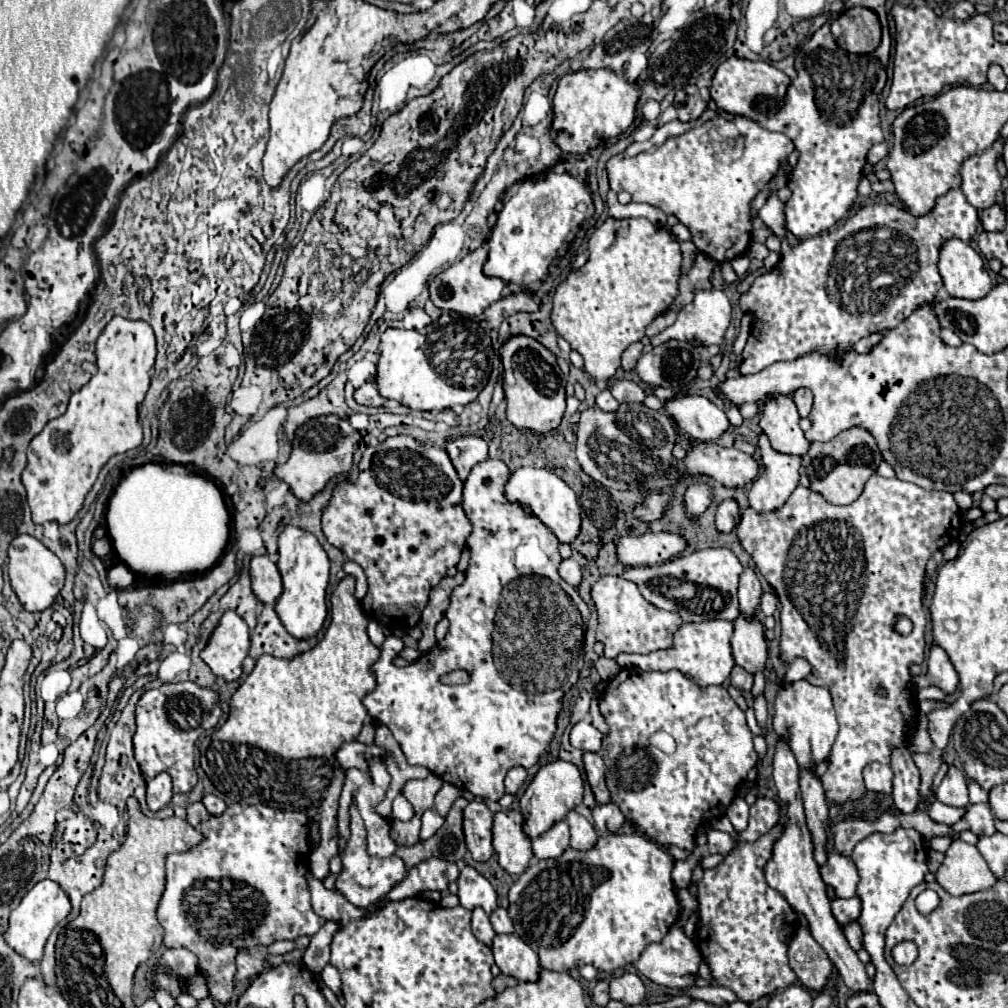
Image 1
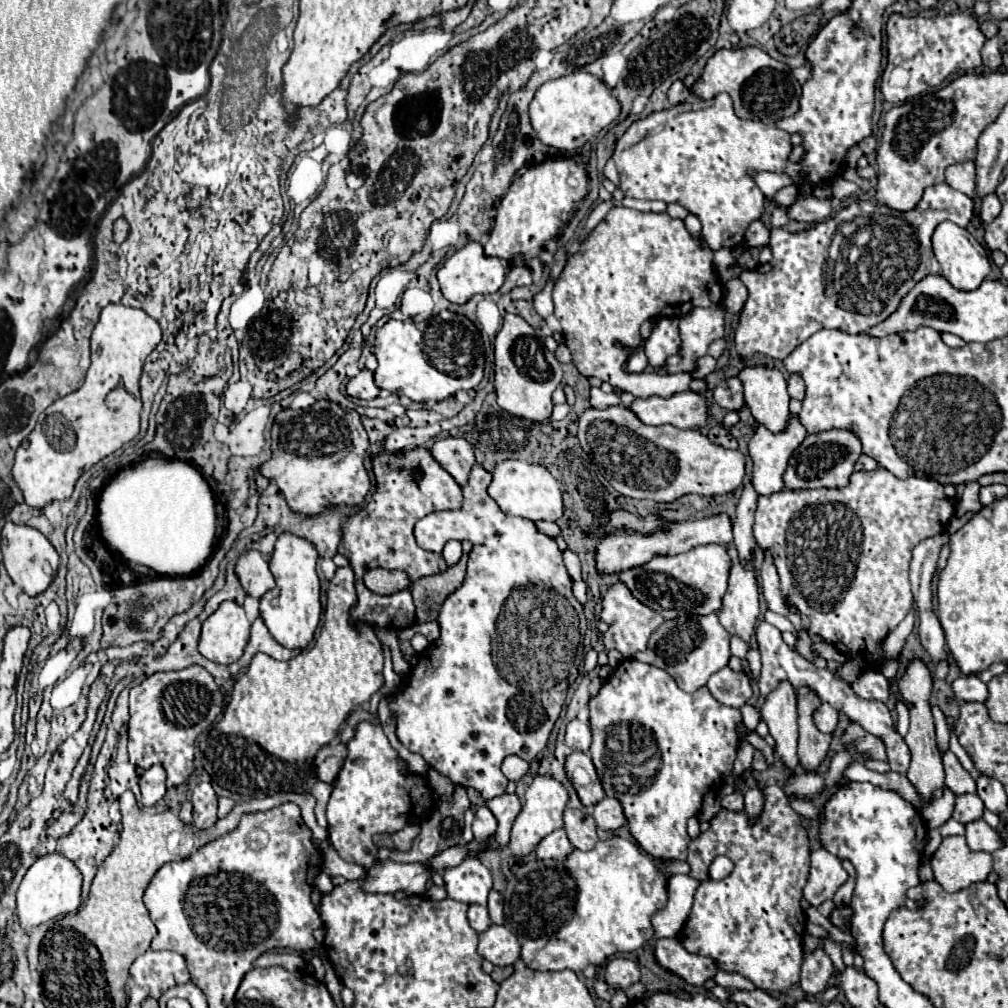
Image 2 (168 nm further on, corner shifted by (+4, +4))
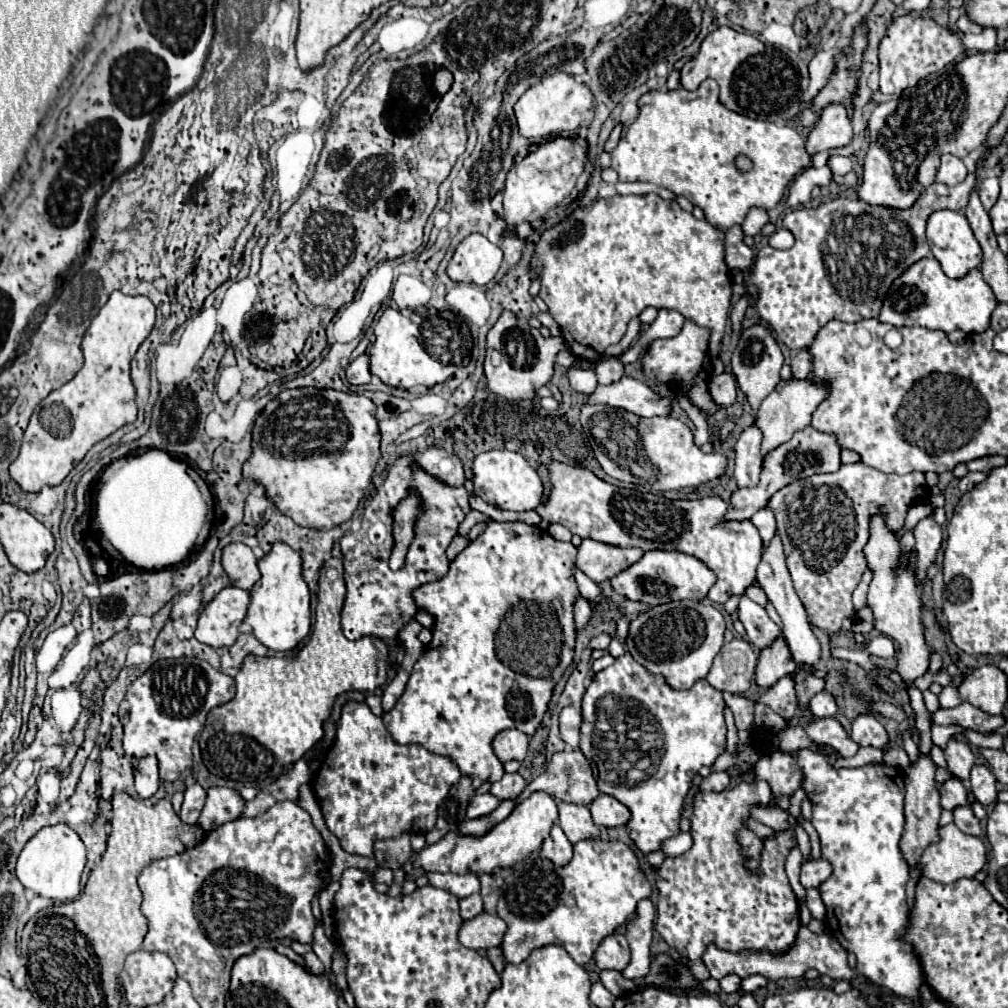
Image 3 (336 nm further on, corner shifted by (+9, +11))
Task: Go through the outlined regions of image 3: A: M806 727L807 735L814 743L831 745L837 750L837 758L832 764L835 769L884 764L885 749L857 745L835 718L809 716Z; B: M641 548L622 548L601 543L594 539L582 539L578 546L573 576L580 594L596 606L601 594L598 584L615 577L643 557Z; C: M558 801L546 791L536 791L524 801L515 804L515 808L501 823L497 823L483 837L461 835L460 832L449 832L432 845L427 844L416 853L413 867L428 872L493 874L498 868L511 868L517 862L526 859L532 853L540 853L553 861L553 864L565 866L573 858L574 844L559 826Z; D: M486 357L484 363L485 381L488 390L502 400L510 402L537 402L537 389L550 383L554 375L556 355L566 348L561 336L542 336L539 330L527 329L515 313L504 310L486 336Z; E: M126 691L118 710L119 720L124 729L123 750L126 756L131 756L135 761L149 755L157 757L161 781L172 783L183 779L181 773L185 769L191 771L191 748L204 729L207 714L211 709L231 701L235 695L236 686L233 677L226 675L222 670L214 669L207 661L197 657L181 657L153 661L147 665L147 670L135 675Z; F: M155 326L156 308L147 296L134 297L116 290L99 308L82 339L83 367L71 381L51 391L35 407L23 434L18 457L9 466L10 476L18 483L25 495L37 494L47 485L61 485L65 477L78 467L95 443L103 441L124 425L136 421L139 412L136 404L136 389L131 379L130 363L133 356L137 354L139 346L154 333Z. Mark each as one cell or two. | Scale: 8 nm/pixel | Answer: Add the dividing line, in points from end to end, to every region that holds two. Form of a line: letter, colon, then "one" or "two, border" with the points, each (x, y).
A: two, border (860, 746), (852, 756), (837, 756)
B: two, border (576, 563), (586, 574), (597, 584)
C: two, border (556, 823), (542, 841), (538, 852)
D: one
E: one
F: one

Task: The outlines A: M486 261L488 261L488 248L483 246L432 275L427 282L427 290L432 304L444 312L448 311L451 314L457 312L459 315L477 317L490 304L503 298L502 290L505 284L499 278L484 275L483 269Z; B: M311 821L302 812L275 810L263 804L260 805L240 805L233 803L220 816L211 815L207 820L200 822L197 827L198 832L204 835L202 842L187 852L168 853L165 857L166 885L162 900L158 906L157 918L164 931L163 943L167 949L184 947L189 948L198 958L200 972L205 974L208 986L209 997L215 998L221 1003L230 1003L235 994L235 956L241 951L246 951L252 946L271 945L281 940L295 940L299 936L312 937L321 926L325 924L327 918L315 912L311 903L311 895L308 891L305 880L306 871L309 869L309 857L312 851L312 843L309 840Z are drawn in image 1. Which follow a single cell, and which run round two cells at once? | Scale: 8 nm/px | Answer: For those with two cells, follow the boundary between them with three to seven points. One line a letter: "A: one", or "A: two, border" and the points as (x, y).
A: one
B: one

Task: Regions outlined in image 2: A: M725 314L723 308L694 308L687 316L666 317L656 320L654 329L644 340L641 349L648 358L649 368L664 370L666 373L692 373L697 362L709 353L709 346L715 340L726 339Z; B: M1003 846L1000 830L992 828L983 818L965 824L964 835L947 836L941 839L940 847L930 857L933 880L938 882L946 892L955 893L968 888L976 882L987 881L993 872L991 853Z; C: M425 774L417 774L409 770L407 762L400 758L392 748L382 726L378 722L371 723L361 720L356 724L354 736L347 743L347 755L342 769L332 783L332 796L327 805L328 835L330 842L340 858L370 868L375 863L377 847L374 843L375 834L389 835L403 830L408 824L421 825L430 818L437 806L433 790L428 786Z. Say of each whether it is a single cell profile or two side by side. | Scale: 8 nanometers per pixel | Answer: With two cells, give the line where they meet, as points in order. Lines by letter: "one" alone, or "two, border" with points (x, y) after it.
A: two, border (679, 319), (679, 347), (664, 362), (663, 369)
B: two, border (963, 835), (965, 841), (972, 849), (990, 853)
C: one

